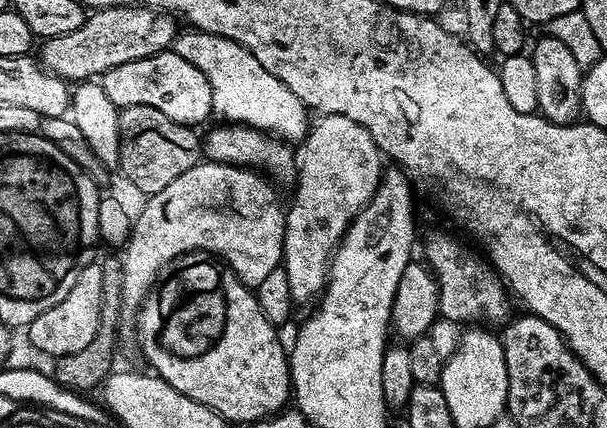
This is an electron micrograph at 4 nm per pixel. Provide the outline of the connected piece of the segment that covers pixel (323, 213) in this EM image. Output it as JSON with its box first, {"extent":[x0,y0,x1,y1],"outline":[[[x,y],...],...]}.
{"extent":[281,115,384,304],"outline":[[[323,115],[313,120],[306,133],[306,138],[297,144],[294,153],[296,168],[296,184],[294,200],[286,207],[286,228],[284,229],[284,249],[281,266],[288,273],[288,285],[292,285],[292,297],[295,304],[313,304],[321,296],[326,277],[330,274],[330,260],[334,251],[342,244],[342,238],[350,228],[350,222],[368,205],[368,201],[376,193],[378,182],[384,174],[384,156],[379,151],[376,141],[372,141],[372,133],[364,129],[356,121],[339,115]]]}

